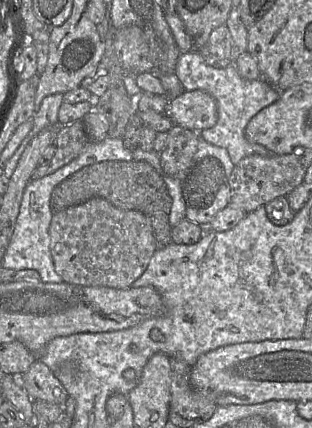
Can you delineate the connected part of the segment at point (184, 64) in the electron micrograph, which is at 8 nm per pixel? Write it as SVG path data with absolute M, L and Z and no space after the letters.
M196 51L180 54L174 74L179 78L185 91L200 90L211 95L216 101L217 122L212 128L199 132L202 139L212 145L226 149L233 164L239 163L242 158L249 155L274 155L265 147L249 142L245 137L245 128L260 110L279 99L281 94L279 90L263 79L246 80L242 78L234 64L221 69L211 67Z

